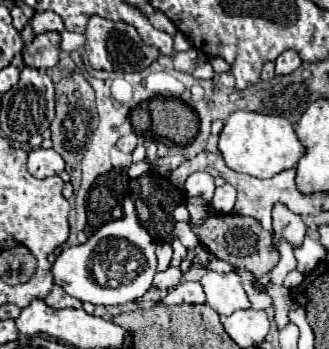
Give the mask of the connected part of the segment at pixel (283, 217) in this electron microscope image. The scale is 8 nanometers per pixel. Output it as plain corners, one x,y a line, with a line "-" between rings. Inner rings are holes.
275,203
271,215
273,215
273,231
277,239
285,239
291,245
303,243
307,227
297,213
293,213
289,207
283,207
283,203

